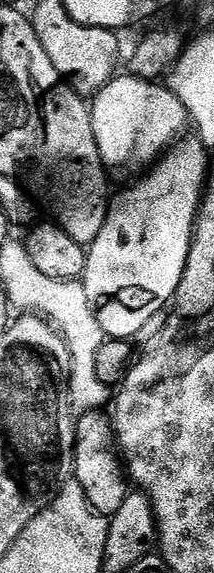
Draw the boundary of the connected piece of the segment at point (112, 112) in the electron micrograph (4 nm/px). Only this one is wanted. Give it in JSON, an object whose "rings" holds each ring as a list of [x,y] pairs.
{"rings":[[[130,73],[116,74],[93,96],[89,106],[93,137],[107,169],[127,167],[130,163],[142,169],[150,168],[189,127],[185,105],[171,92],[170,86],[150,79],[138,79]]]}

